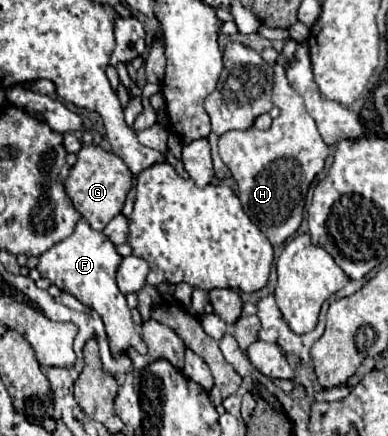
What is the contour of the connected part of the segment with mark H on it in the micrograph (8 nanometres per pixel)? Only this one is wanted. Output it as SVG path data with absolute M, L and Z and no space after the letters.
M264 49L262 59L274 65L274 93L272 101L280 107L280 117L272 121L268 131L248 129L248 131L226 131L220 135L218 149L222 161L232 171L238 183L238 197L244 211L254 225L268 237L268 241L278 247L288 237L296 233L304 219L304 197L308 185L324 169L324 159L328 155L328 145L320 139L314 119L304 111L302 97L288 85L282 65L276 63L276 49Z

